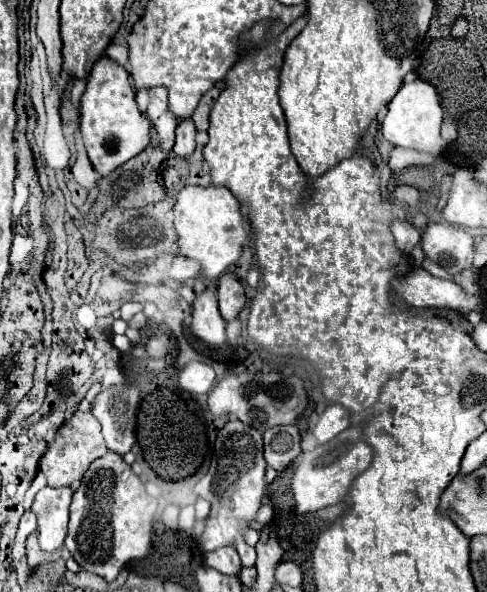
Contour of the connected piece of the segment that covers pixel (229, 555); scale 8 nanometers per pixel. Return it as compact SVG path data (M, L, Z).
M226 545L226 547L220 547L216 551L206 553L206 565L214 567L226 575L238 575L238 571L242 567L238 551L232 545Z

